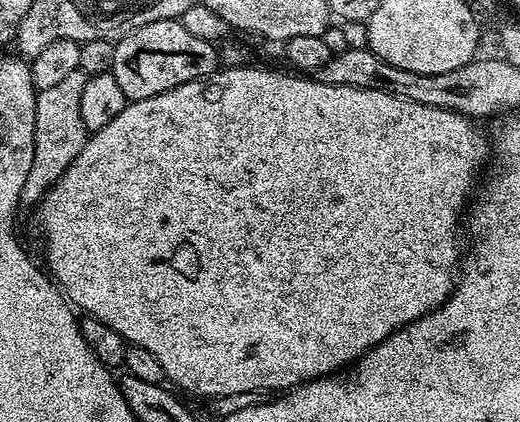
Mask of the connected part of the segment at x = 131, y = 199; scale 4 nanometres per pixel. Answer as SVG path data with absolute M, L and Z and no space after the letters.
M222 67L217 73L208 75L204 79L193 79L176 89L168 89L159 95L153 95L147 99L136 99L127 102L126 108L104 129L93 132L87 138L84 149L68 165L66 172L46 190L37 204L38 227L46 234L46 263L49 274L58 284L63 295L70 300L71 304L79 312L85 313L89 318L104 321L104 325L112 325L120 337L124 337L127 344L148 349L148 353L154 354L164 365L164 373L169 382L174 382L175 388L183 387L194 395L231 395L232 393L248 393L249 391L265 391L267 393L285 393L301 383L308 383L312 379L320 379L335 374L339 369L353 364L362 354L376 346L380 341L408 326L412 321L434 311L444 302L456 286L456 268L460 263L460 251L458 255L458 218L463 218L468 207L468 200L475 190L474 178L478 175L478 167L487 166L488 163L488 139L482 136L482 131L477 127L473 118L465 115L457 115L455 111L448 109L432 109L432 105L420 105L416 101L408 101L404 97L396 97L392 93L380 93L376 89L356 89L344 85L328 85L318 82L314 77L303 77L298 73L285 75L282 71L269 71L266 67Z

